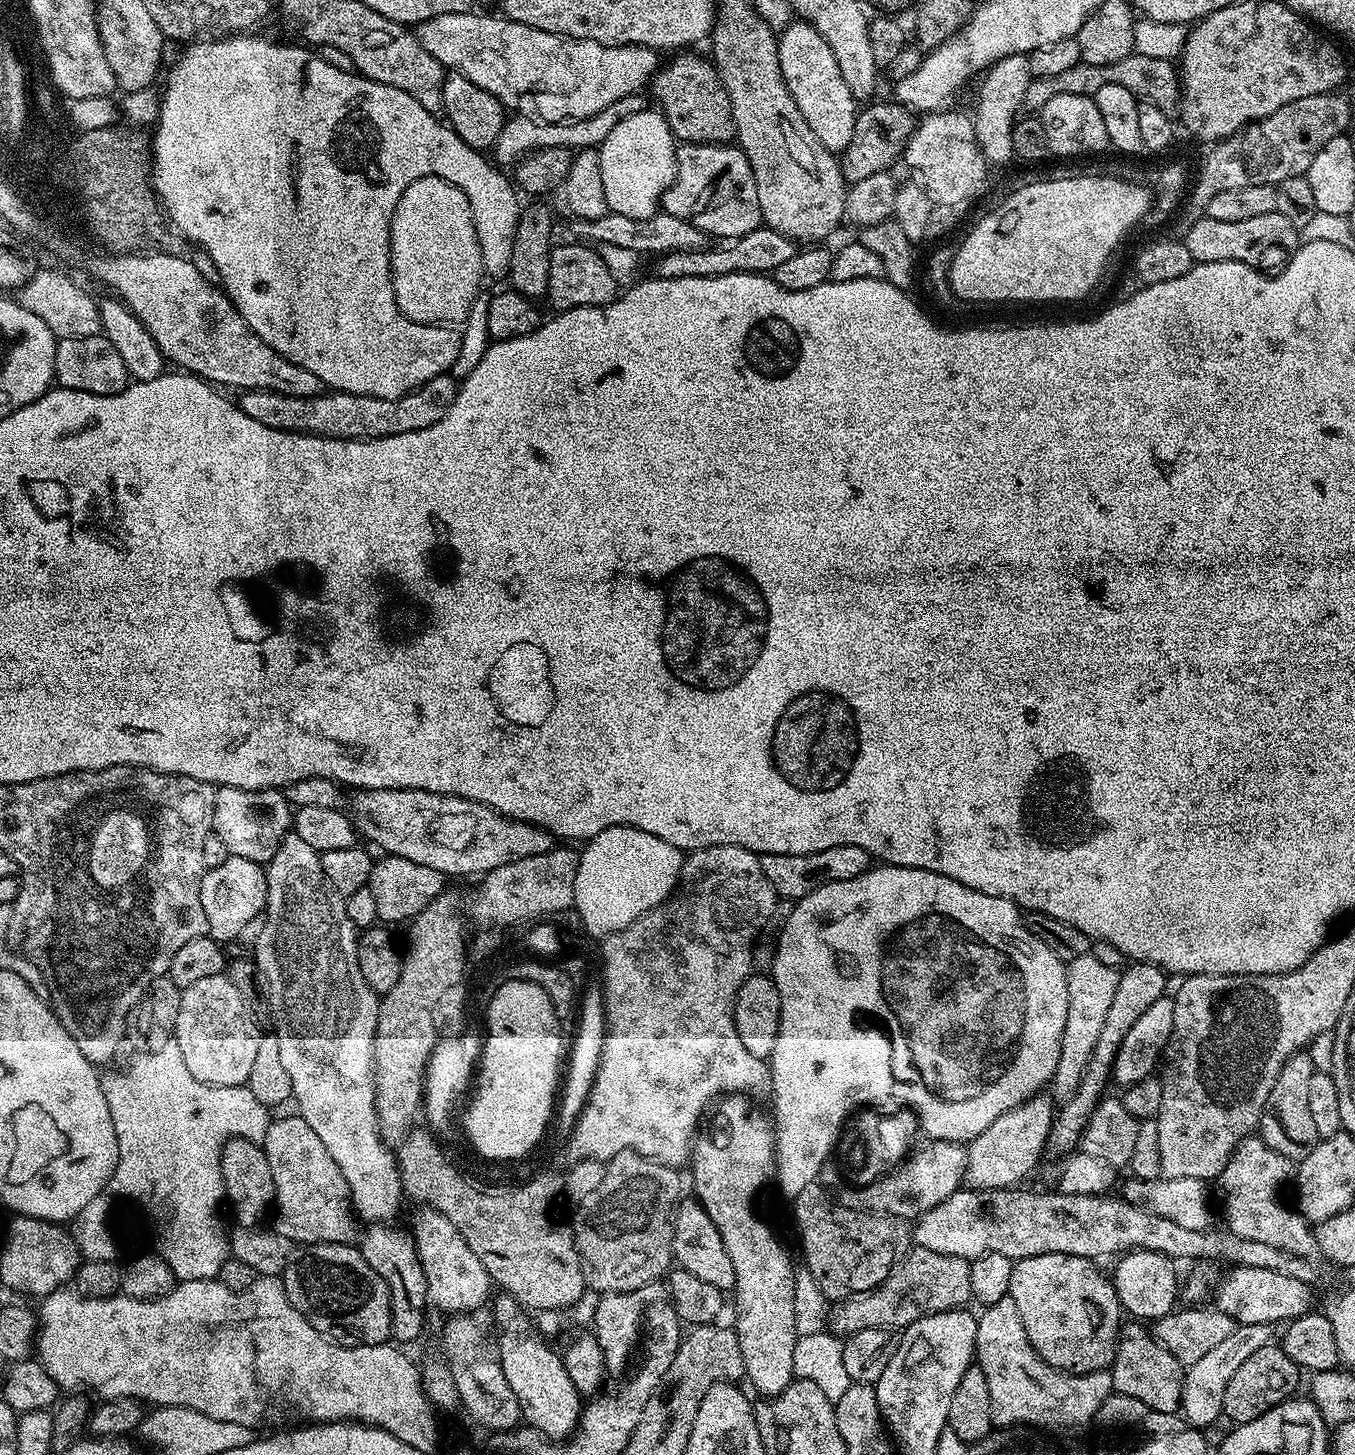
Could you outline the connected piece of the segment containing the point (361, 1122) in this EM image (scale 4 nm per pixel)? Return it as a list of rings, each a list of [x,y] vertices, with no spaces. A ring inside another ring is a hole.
[[[294,830],[285,835],[284,841],[281,842],[274,854],[274,858],[270,858],[270,862],[266,865],[266,871],[268,873],[268,906],[266,919],[262,926],[262,934],[258,934],[254,945],[254,951],[256,951],[254,959],[263,983],[264,980],[268,983],[268,1001],[266,1004],[270,1009],[270,1016],[274,1024],[276,1020],[274,1034],[280,1043],[282,1062],[290,1074],[292,1100],[294,1105],[296,1104],[295,1111],[306,1122],[306,1126],[310,1126],[310,1130],[314,1130],[314,1134],[318,1134],[318,1138],[322,1138],[322,1146],[326,1146],[326,1150],[330,1150],[330,1158],[334,1158],[334,1162],[338,1162],[338,1170],[342,1170],[342,1178],[346,1178],[346,1186],[352,1195],[352,1207],[357,1217],[361,1221],[368,1220],[369,1225],[395,1221],[396,1211],[400,1208],[400,1200],[405,1199],[404,1187],[400,1181],[400,1165],[397,1153],[385,1144],[380,1136],[380,1123],[376,1121],[376,1074],[374,1071],[376,1055],[374,1054],[374,1046],[376,1045],[376,1027],[380,1017],[381,997],[368,985],[366,978],[362,978],[362,970],[358,966],[358,950],[356,949],[358,929],[352,925],[350,918],[346,918],[345,897],[340,896],[338,890],[334,890],[334,886],[330,886],[330,882],[324,879],[320,853],[315,852],[307,842],[302,842],[302,838],[298,838],[298,834]]]

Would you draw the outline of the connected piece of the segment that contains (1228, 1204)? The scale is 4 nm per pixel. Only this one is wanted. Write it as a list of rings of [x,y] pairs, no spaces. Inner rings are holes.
[[[1259,1135],[1245,1136],[1228,1160],[1228,1165],[1220,1171],[1220,1200],[1224,1203],[1224,1220],[1227,1231],[1238,1234],[1250,1242],[1266,1242],[1266,1246],[1279,1248],[1303,1260],[1315,1261],[1316,1234],[1299,1211],[1287,1208],[1280,1201],[1280,1187],[1294,1176],[1293,1161],[1282,1154],[1270,1150]]]

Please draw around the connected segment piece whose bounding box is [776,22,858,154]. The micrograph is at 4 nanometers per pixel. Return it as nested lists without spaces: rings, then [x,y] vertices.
[[[793,22],[785,32],[779,33],[776,45],[782,78],[786,78],[786,86],[794,102],[798,102],[798,110],[802,110],[806,126],[814,130],[814,138],[818,138],[822,146],[834,154],[842,154],[846,146],[850,146],[850,137],[854,135],[858,102],[854,94],[850,94],[846,78],[842,78],[842,70],[838,70],[834,50],[830,50],[826,38],[822,38],[822,34],[818,34],[818,30],[807,22]]]

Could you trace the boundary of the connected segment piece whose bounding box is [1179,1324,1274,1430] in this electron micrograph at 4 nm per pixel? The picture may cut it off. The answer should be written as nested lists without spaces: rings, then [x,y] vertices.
[[[1237,1324],[1234,1334],[1229,1334],[1219,1346],[1214,1346],[1210,1354],[1187,1365],[1179,1407],[1183,1419],[1201,1430],[1207,1429],[1207,1424],[1214,1423],[1216,1419],[1221,1419],[1226,1385],[1230,1383],[1230,1378],[1234,1378],[1234,1373],[1241,1368],[1242,1362],[1246,1362],[1246,1358],[1250,1358],[1250,1354],[1255,1354],[1257,1350],[1262,1350],[1262,1346],[1273,1343],[1272,1332],[1274,1328],[1271,1324]]]

